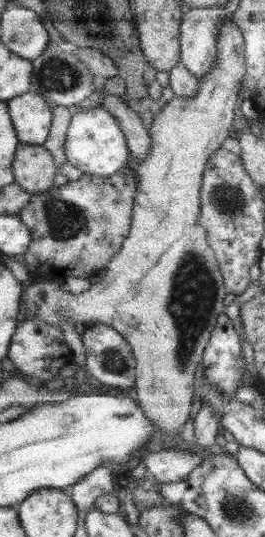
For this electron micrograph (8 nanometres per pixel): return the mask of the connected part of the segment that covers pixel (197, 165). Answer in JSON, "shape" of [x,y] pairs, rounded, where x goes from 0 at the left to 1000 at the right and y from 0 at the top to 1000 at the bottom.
{"shape":[[[883,32],[853,34],[853,41],[830,48],[830,67],[823,67],[823,106],[819,121],[800,127],[800,132],[766,143],[758,164],[740,181],[657,181],[638,190],[619,190],[608,210],[581,223],[577,238],[566,248],[577,259],[570,270],[570,285],[551,296],[528,302],[502,302],[521,322],[525,350],[509,367],[502,385],[502,419],[487,439],[475,443],[460,458],[460,466],[415,486],[415,493],[400,501],[396,516],[370,527],[355,529],[332,542],[302,549],[257,546],[230,536],[230,531],[170,520],[140,520],[132,527],[117,521],[98,527],[98,536],[87,542],[83,564],[91,577],[75,596],[125,596],[151,592],[158,598],[185,601],[192,607],[226,609],[226,598],[264,594],[287,605],[332,601],[400,603],[453,618],[502,644],[502,659],[517,667],[517,713],[509,728],[517,730],[517,747],[551,773],[581,784],[619,810],[645,810],[649,816],[694,799],[694,791],[717,780],[725,769],[725,747],[732,747],[732,709],[740,709],[740,687],[766,676],[774,650],[789,642],[796,624],[808,611],[819,607],[823,592],[834,583],[845,583],[845,557],[853,557],[857,534],[849,533],[849,518],[838,512],[830,492],[819,486],[819,473],[800,466],[789,451],[789,434],[758,413],[758,358],[766,346],[766,330],[792,294],[845,270],[845,263],[868,255],[868,236],[902,236],[891,229],[891,199],[898,199],[898,184],[906,184],[906,166],[913,166],[917,151],[925,149],[928,134],[928,73],[913,63],[909,48],[883,41]]]}

